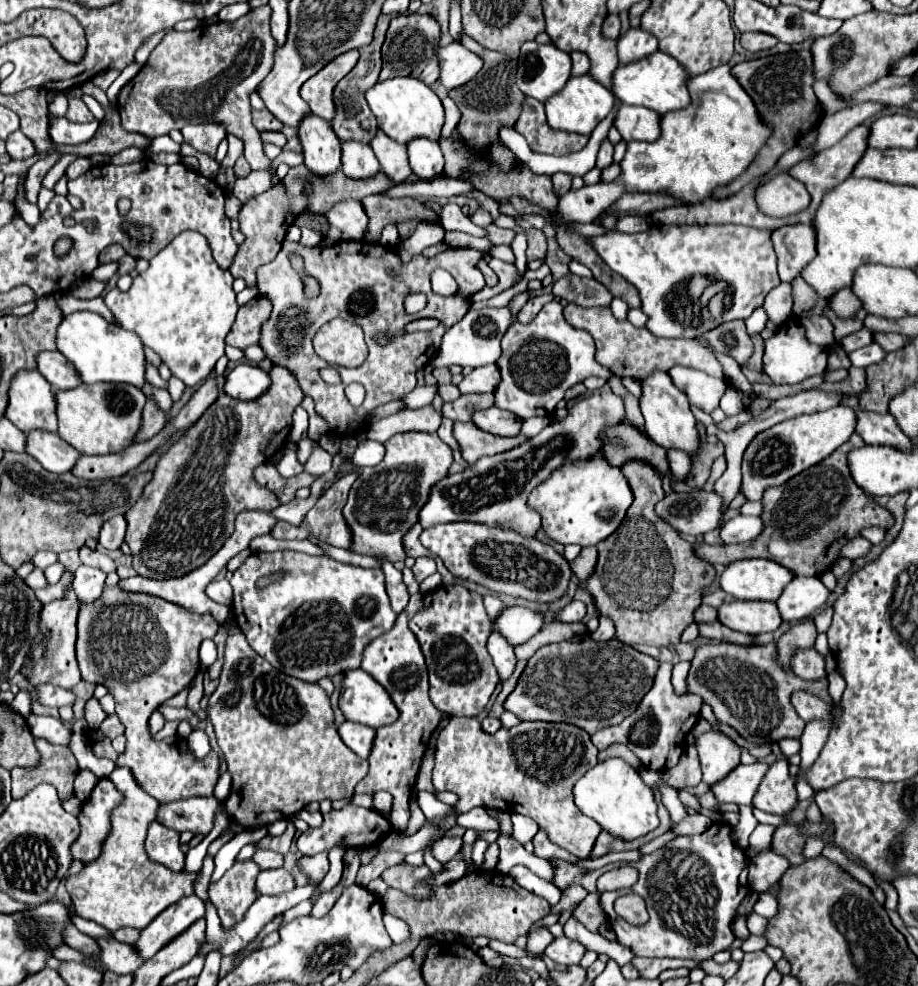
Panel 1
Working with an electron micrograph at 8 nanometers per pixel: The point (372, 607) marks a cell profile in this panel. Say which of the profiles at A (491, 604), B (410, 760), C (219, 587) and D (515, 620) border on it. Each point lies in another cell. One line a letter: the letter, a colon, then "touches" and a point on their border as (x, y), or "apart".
A: apart
B: touches (375, 638)
C: touches (232, 591)
D: apart

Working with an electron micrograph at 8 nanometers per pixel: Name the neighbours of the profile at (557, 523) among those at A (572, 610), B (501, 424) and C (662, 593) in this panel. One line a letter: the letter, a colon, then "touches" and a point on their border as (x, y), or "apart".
A: apart
B: apart
C: touches (627, 510)

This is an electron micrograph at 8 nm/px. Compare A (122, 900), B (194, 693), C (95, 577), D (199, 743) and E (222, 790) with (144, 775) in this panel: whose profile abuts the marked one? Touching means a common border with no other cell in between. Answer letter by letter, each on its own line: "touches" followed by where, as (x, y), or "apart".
A: touches (138, 783)
B: touches (194, 677)
C: touches (95, 598)
D: touches (199, 758)
E: touches (215, 785)

